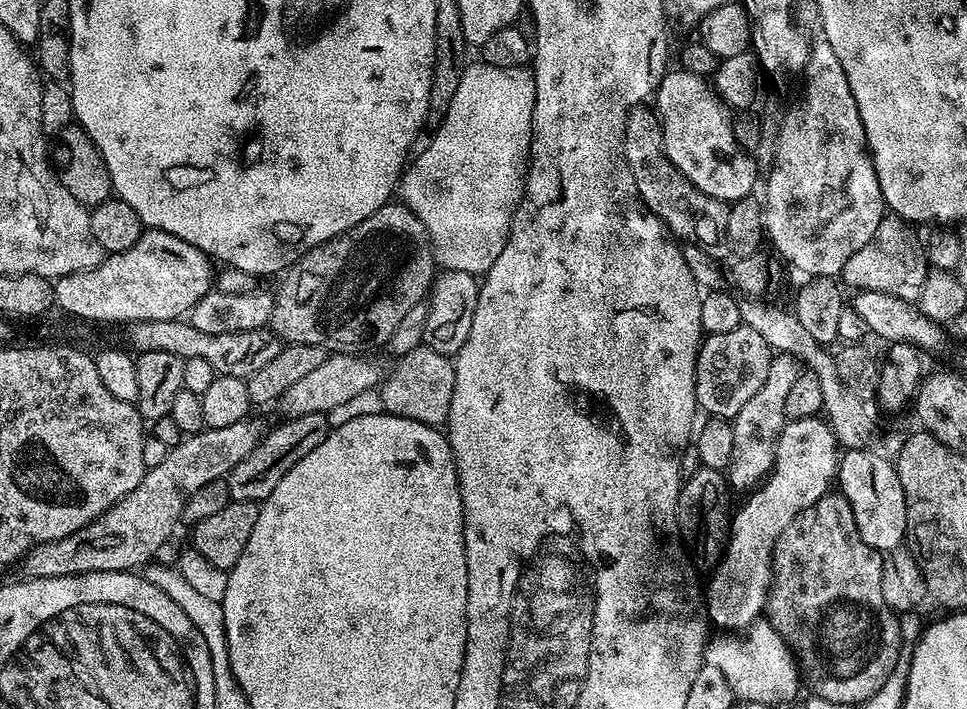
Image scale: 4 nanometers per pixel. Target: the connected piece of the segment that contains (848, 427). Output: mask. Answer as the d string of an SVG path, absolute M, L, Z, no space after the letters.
M744 298L740 300L740 318L742 324L753 330L758 330L769 344L773 353L787 354L796 357L807 371L818 374L818 382L822 382L822 400L827 422L836 436L837 443L843 449L871 449L876 438L876 428L867 410L865 401L854 396L841 382L838 376L835 355L828 353L825 347L814 339L804 327L793 311L786 312L782 308L775 308L772 304L763 304L760 298Z

